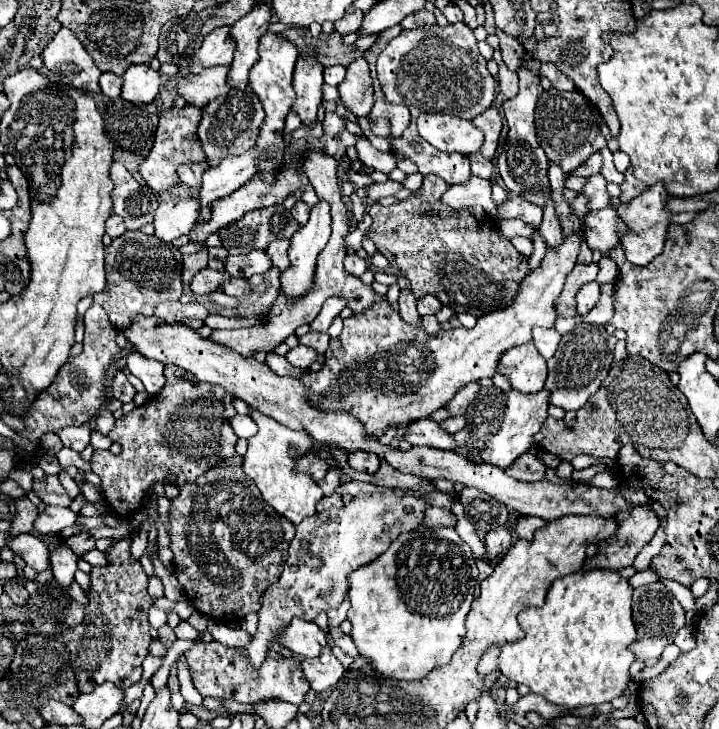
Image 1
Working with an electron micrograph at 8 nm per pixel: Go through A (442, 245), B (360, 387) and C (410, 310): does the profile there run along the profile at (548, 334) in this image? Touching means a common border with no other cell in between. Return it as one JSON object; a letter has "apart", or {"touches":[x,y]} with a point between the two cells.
{"A":"apart","B":{"touches":[539,326]},"C":"apart"}

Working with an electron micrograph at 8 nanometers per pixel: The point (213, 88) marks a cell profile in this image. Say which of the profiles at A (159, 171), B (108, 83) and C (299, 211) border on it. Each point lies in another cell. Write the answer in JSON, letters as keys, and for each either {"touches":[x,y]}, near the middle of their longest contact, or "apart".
{"A":{"touches":[195,105]},"B":"apart","C":"apart"}

